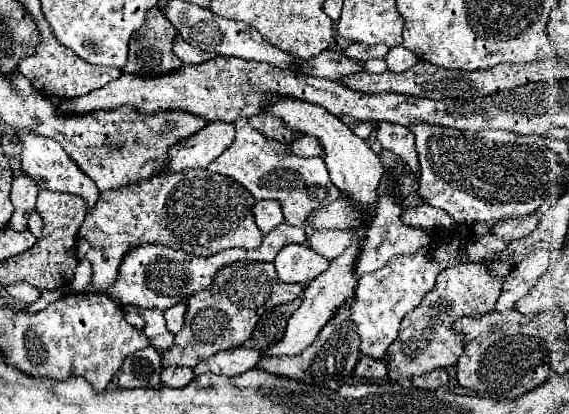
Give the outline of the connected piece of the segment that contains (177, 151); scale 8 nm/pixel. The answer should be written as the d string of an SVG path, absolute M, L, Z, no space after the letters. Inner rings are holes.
M224 121L208 123L200 133L170 149L170 165L164 173L184 169L206 169L234 141L234 125Z

